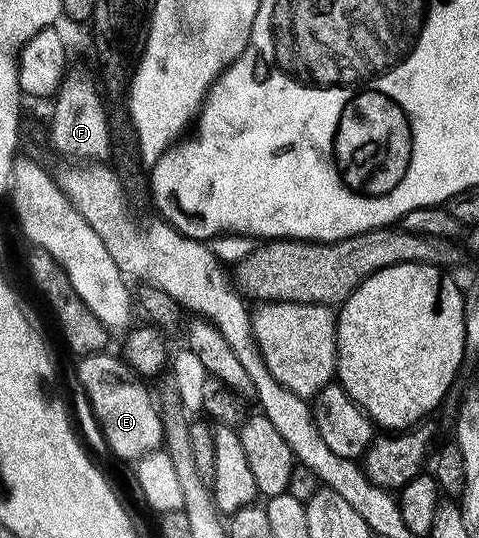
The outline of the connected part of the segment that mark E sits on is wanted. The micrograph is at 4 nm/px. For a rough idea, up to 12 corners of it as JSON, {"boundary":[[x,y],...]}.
{"boundary":[[77,359],[78,382],[118,458],[159,449],[164,426],[123,359]]}

